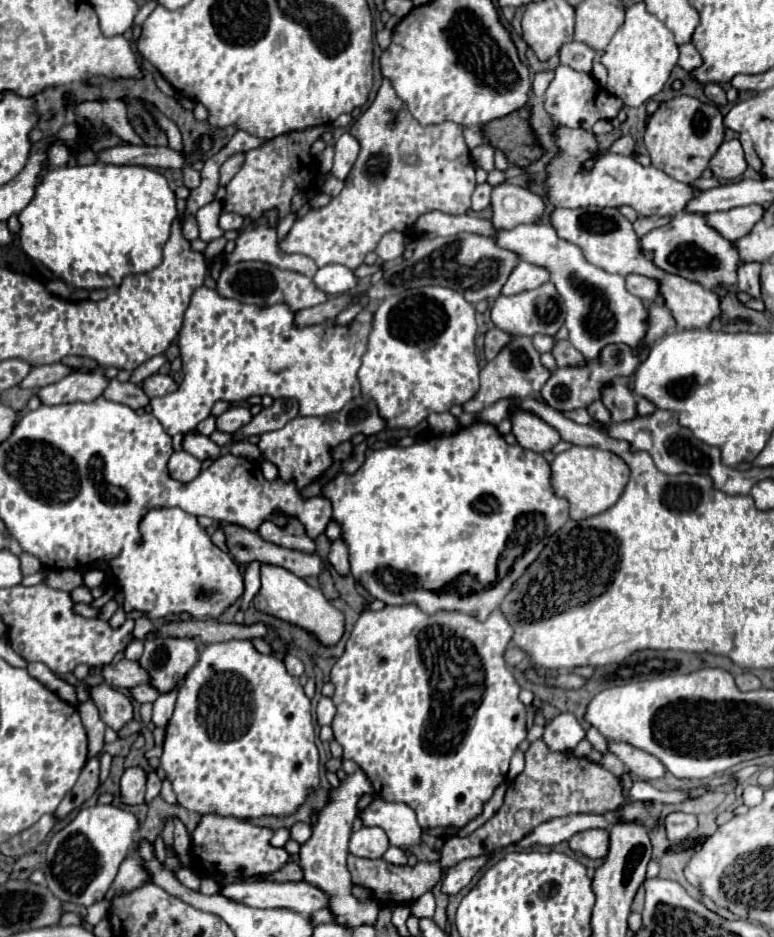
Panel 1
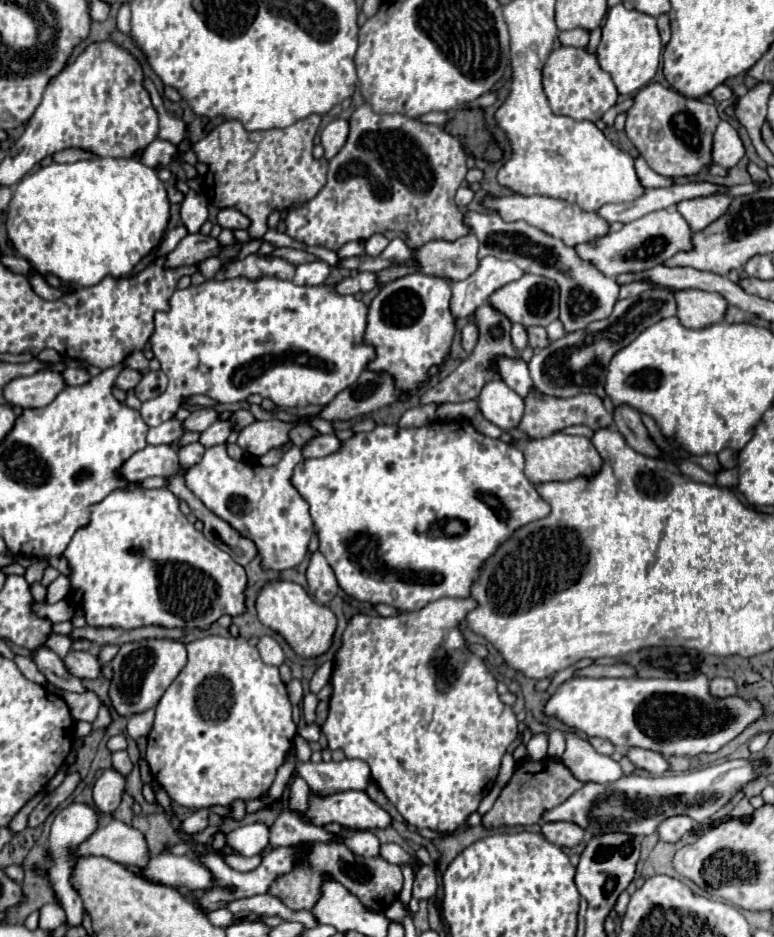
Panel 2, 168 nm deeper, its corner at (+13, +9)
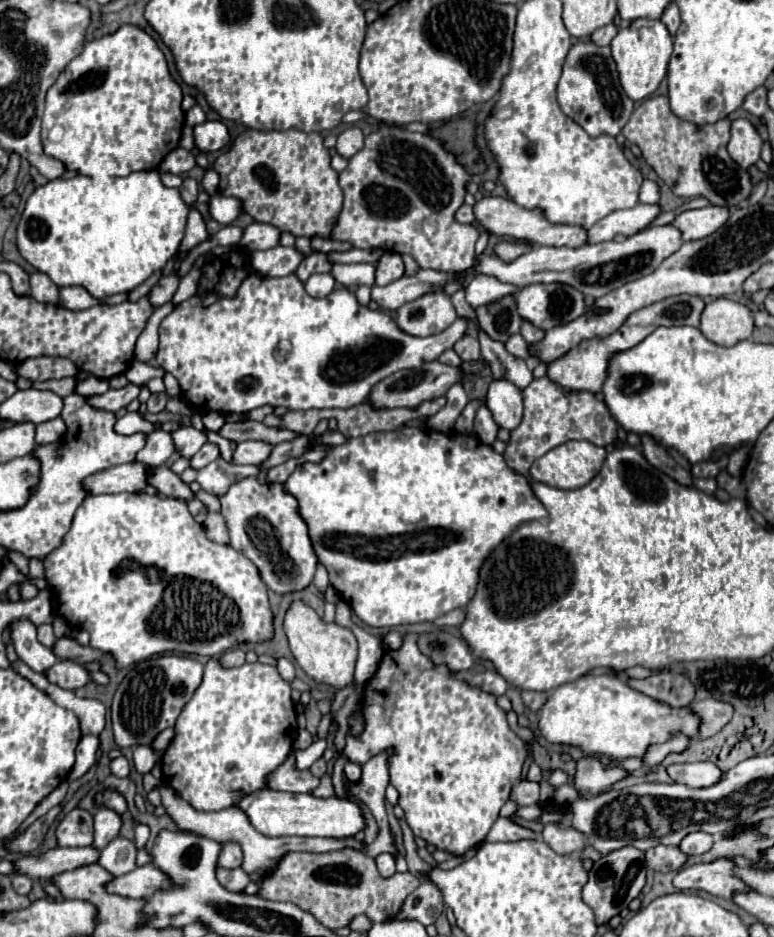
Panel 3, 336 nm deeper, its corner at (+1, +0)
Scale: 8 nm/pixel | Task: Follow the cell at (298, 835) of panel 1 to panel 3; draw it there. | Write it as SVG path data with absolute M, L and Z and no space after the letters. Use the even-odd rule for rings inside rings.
M380 853L376 857L376 865L378 865L378 871L382 877L392 877L396 873L396 863L390 853Z

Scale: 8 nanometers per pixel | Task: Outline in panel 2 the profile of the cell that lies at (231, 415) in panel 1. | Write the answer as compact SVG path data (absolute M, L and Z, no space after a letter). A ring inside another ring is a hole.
M198 408L198 410L192 410L190 416L184 420L182 430L184 432L204 432L216 418L218 418L218 412L214 408Z

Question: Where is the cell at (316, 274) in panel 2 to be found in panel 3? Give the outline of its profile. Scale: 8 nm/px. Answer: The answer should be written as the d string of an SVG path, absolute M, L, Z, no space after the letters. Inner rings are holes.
M330 273L312 275L312 277L304 283L306 293L308 293L310 297L326 297L326 295L330 295L330 293L334 291L334 285L336 285L336 281L334 281L334 277L332 277Z

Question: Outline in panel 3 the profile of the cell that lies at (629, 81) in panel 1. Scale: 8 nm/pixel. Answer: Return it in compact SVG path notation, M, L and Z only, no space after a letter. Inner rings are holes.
M636 19L628 27L620 29L610 43L612 57L616 61L620 85L632 101L642 101L650 97L662 83L668 71L672 55L672 37L666 25L658 19Z

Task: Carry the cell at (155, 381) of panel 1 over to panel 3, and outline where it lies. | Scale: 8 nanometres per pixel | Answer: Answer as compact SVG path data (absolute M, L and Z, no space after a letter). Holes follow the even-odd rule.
M128 383L126 387L122 389L110 389L106 391L104 395L98 395L98 397L88 397L88 403L96 409L106 409L106 411L120 411L124 409L130 401L134 401L140 393L140 387L134 385L134 383Z

